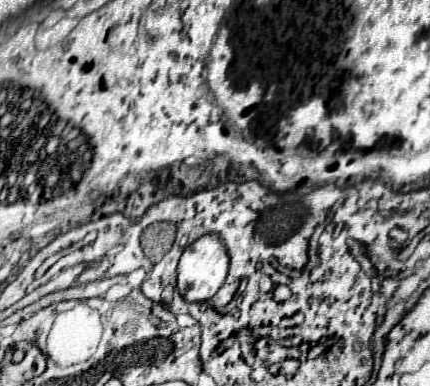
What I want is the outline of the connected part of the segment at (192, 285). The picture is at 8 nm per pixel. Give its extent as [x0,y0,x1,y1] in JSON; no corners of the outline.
[177,235,229,301]

